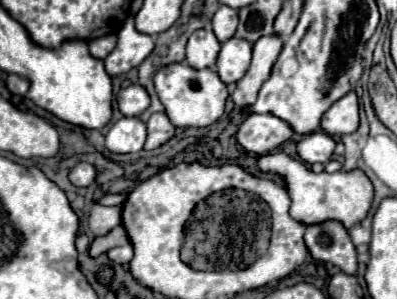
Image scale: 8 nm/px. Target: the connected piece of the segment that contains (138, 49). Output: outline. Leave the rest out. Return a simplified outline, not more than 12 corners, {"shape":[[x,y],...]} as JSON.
{"shape":[[123,22],[117,46],[105,58],[111,76],[137,68],[155,40]]}

